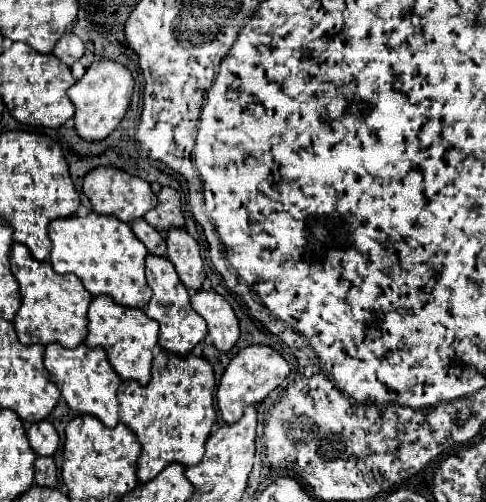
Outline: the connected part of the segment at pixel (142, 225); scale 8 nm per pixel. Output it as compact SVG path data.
M145 219L133 221L133 223L131 223L131 229L133 229L133 233L137 235L137 239L149 249L149 253L153 253L153 255L165 255L167 247L165 247L163 235L161 235L155 227L151 227Z

